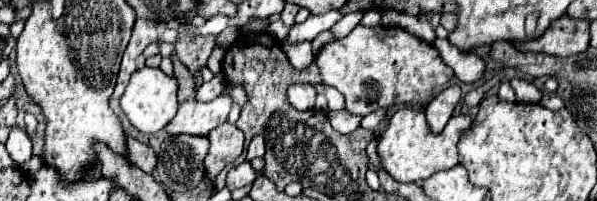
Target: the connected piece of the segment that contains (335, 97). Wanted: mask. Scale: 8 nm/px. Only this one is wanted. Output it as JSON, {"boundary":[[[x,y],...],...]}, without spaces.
{"boundary":[[[324,83],[313,84],[313,87],[318,93],[324,93],[330,111],[337,112],[345,109],[344,96],[337,89],[327,86]]]}

